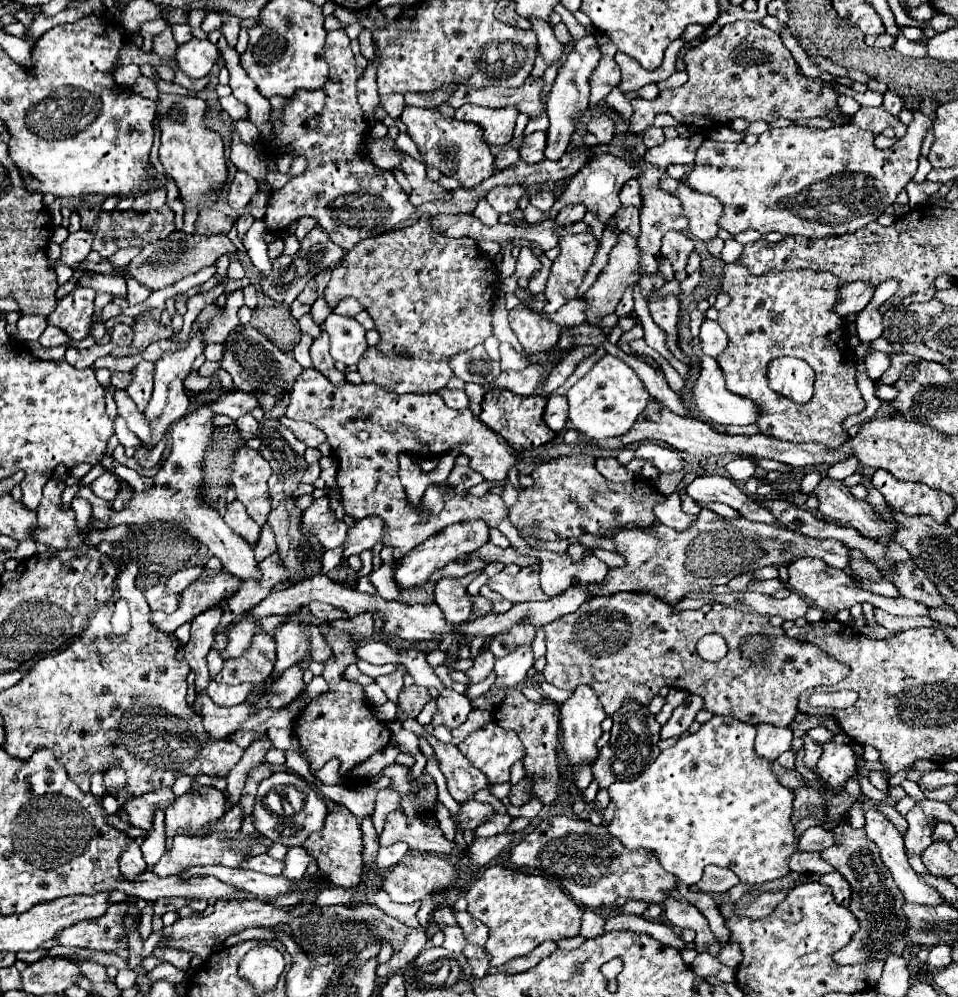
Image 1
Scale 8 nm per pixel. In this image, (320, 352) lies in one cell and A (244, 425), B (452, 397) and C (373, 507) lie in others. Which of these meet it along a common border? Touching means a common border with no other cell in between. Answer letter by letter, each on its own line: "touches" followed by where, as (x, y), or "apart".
A: apart
B: apart
C: touches (327, 377)

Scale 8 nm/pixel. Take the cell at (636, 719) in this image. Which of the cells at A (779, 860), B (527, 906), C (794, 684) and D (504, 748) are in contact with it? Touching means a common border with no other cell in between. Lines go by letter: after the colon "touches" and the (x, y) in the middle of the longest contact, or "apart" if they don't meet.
A: touches (636, 777)
B: apart
C: touches (626, 700)
D: apart

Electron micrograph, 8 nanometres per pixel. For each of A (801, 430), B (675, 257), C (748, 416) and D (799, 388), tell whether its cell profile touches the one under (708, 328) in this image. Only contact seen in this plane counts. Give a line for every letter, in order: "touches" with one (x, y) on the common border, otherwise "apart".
A: touches (727, 338)
B: apart
C: touches (703, 349)
D: apart

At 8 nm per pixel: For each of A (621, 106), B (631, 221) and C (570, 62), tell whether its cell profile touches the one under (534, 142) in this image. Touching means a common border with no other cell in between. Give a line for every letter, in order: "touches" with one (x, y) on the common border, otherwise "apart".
A: apart
B: apart
C: touches (545, 144)

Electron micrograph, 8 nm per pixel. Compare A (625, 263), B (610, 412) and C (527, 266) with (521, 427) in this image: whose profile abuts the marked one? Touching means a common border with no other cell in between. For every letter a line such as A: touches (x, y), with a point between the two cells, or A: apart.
A: apart
B: apart
C: apart

